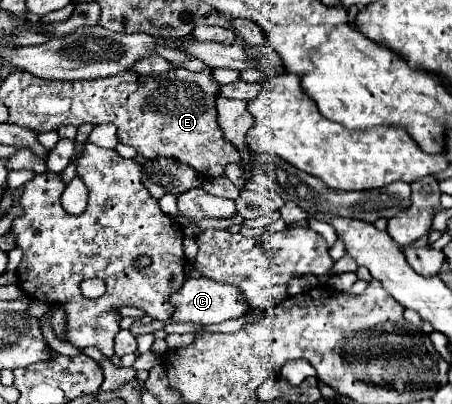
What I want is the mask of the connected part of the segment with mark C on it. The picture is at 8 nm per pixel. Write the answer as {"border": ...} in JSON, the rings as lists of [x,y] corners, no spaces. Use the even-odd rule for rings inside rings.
{"border":[[[189,277],[183,287],[171,297],[171,303],[175,305],[175,315],[171,317],[173,321],[181,323],[181,321],[191,321],[191,323],[199,323],[199,325],[211,325],[211,323],[221,323],[227,319],[235,319],[235,317],[243,317],[249,311],[249,305],[243,297],[243,293],[229,283],[217,283],[213,279],[205,279],[205,277]]]}

